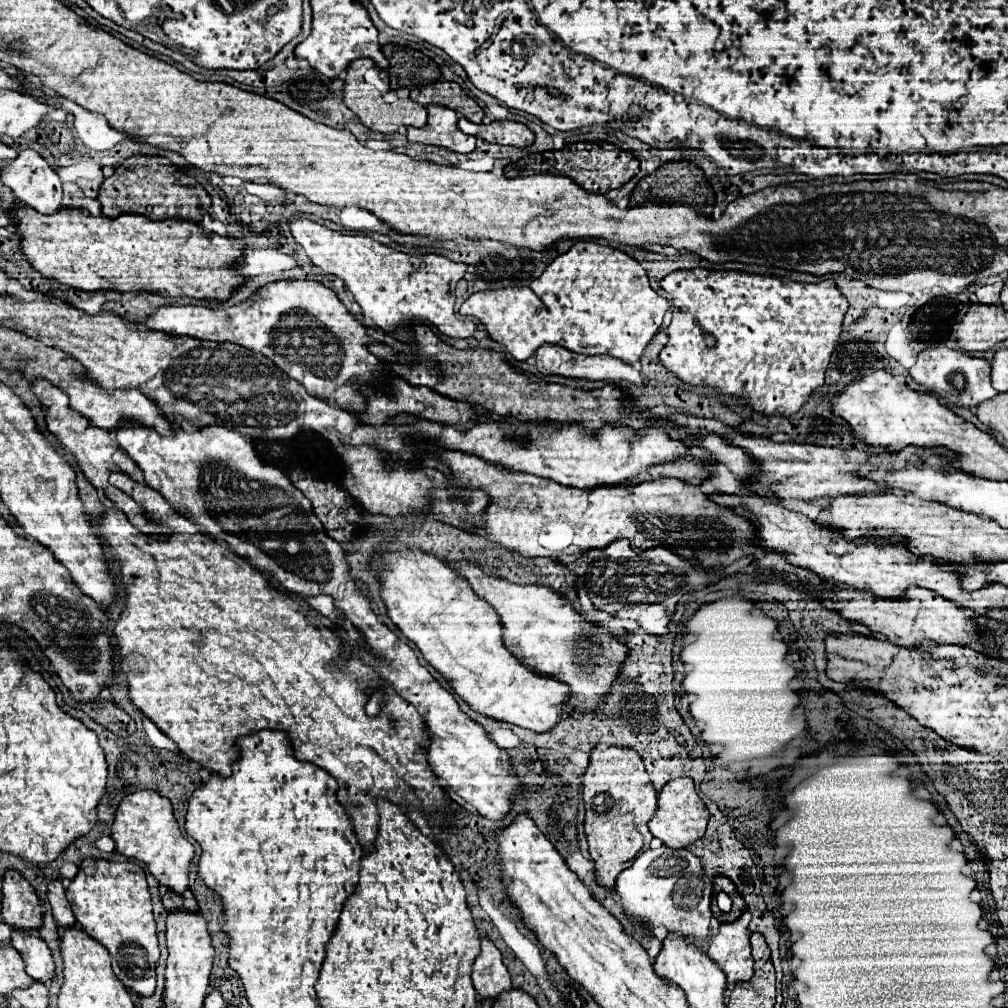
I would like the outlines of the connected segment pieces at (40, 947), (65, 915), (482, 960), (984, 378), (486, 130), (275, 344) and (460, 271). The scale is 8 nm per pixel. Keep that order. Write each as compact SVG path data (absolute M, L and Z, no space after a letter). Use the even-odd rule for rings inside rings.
M12 932L12 946L20 952L20 956L26 962L26 972L36 982L46 984L56 976L52 952L48 950L42 938L26 934L26 932Z
M54 880L50 886L48 886L48 902L52 906L52 916L54 916L54 922L56 922L56 928L58 930L64 930L64 928L72 928L76 924L74 920L74 914L70 910L70 904L64 896L64 888L62 888L62 882Z
M486 936L482 938L482 952L472 968L472 984L478 1000L496 1002L502 992L512 990L510 974L502 964L502 954Z
M926 348L918 354L916 364L910 368L910 376L924 386L928 392L938 394L940 402L946 406L966 406L976 408L980 402L994 398L998 392L990 384L990 362L982 358L966 356L952 348Z
M466 118L458 120L458 128L466 134L472 134L476 138L482 138L486 142L496 144L508 144L516 148L528 148L534 142L534 134L520 122L512 120L494 120L488 124L472 124Z
M280 280L274 284L266 284L260 288L252 298L246 302L240 302L232 308L206 308L206 306L160 306L154 314L148 316L144 322L144 328L148 330L160 330L174 336L190 336L198 340L212 340L212 342L232 342L238 346L244 346L252 352L260 352L266 358L270 358L274 364L280 366L290 378L298 380L310 394L342 406L344 410L362 410L366 406L366 400L356 390L356 384L350 380L356 378L358 382L370 382L374 378L386 376L386 366L370 354L368 344L374 340L366 334L366 328L346 312L344 304L338 300L338 296L314 280ZM282 306L296 306L296 314L282 314Z
M330 230L330 250L314 250L314 264L322 268L328 274L334 274L344 280L346 288L352 292L354 300L362 308L362 316L370 318L374 326L378 326L384 332L396 330L400 324L410 320L428 320L432 326L436 326L444 336L472 336L476 326L468 322L466 318L458 318L454 314L454 288L458 280L466 272L466 264L456 264L444 256L428 254L428 256L408 256L402 252L394 252L392 248L378 244L370 236L364 234L340 234Z

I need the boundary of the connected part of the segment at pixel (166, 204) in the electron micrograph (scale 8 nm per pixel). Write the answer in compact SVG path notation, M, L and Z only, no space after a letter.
M132 156L116 168L116 172L104 180L98 200L102 204L102 214L116 218L120 214L148 214L146 206L152 206L150 218L180 218L190 222L200 222L208 212L210 196L208 192L190 176L180 172L174 164L168 164L166 158L144 158Z

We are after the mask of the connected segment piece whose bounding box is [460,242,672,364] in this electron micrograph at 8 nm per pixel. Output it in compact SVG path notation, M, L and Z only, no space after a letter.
M576 242L566 254L558 256L552 264L548 264L548 268L542 272L540 278L536 278L530 284L530 288L512 286L502 290L476 292L460 306L460 314L476 318L480 324L484 324L488 336L494 342L506 346L512 358L520 362L528 360L542 344L556 344L568 348L570 352L578 352L586 356L610 354L630 364L640 360L646 344L658 332L664 314L672 308L670 300L660 298L650 288L646 270L640 266L640 262L636 262L618 248L602 246L596 242Z

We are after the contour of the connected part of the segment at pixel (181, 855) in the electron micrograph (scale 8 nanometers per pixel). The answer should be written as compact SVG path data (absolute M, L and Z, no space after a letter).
M154 790L128 794L118 806L116 820L112 824L112 838L116 842L116 850L128 858L144 862L160 886L174 890L176 894L184 894L188 890L188 864L194 856L194 846L180 832L168 798L162 798Z

